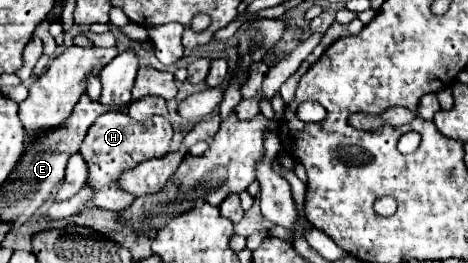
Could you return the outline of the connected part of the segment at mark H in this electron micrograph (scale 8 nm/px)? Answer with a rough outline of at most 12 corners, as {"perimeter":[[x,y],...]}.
{"perimeter":[[106,112],[88,130],[86,206],[120,212],[134,202],[120,174],[170,150],[164,116],[134,122]]}

